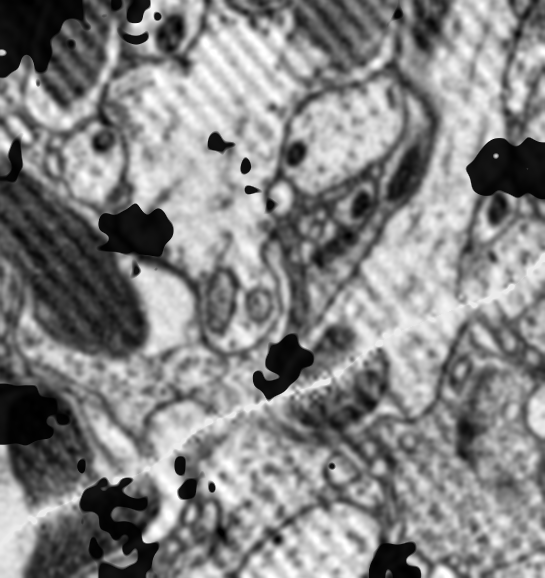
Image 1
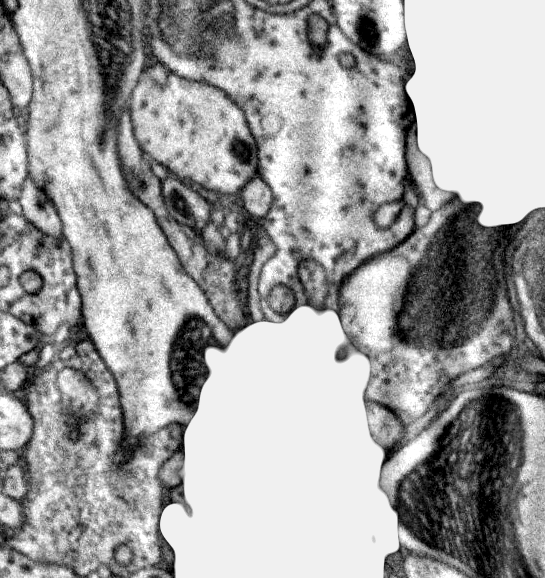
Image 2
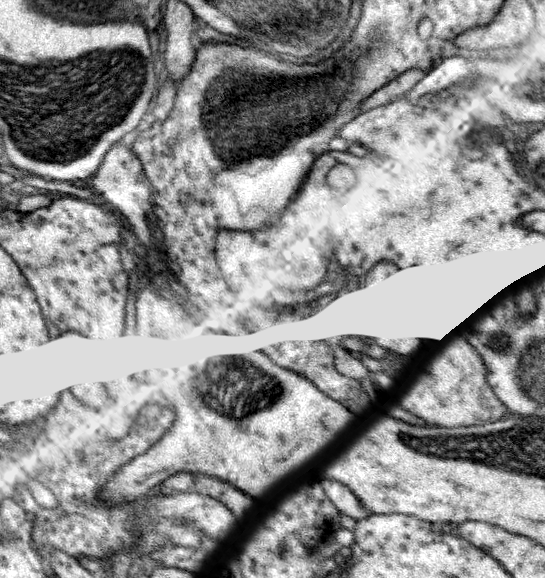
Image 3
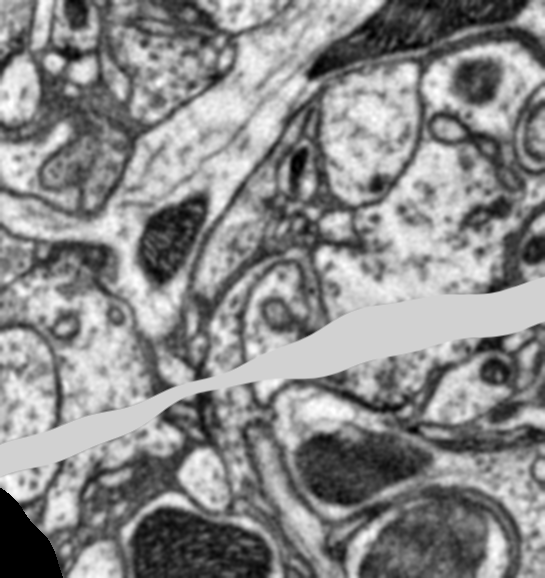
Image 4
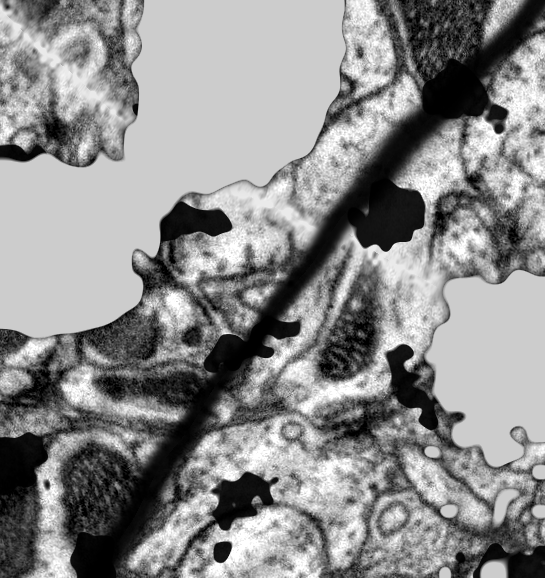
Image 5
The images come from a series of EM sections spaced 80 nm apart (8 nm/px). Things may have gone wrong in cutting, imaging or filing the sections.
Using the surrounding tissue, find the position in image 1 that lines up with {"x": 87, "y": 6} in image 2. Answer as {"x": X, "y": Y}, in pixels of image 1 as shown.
{"x": 446, "y": 12}

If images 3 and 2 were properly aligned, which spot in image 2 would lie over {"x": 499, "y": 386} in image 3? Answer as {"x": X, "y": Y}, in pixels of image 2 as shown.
{"x": 185, "y": 67}

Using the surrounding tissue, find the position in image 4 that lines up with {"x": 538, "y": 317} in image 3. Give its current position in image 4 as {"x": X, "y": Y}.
{"x": 492, "y": 129}

